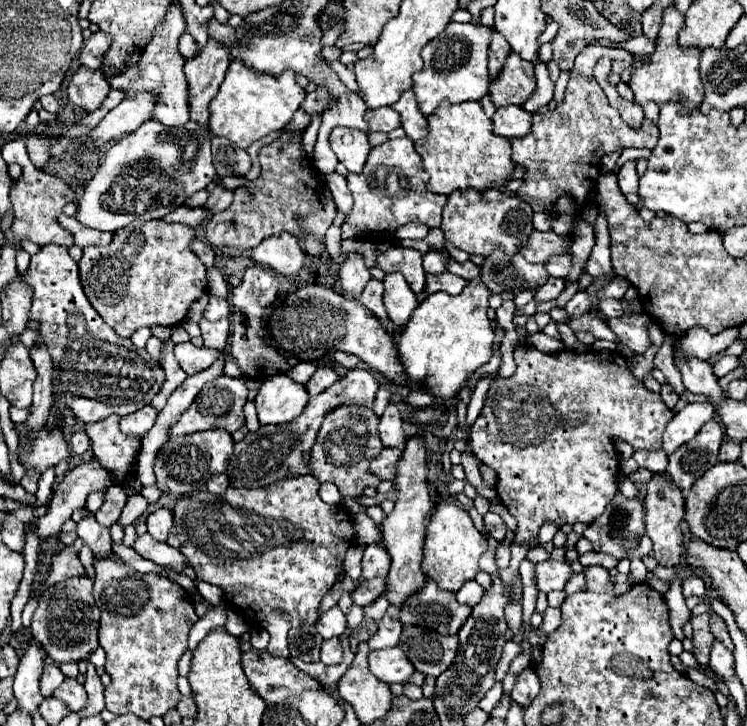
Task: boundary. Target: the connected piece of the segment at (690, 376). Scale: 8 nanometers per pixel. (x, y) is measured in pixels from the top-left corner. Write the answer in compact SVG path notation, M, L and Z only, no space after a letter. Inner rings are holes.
M676 355L674 357L674 365L682 373L682 381L684 381L686 391L706 395L714 403L726 399L722 395L722 389L718 387L718 377L714 377L712 365L708 361L686 359L682 355Z

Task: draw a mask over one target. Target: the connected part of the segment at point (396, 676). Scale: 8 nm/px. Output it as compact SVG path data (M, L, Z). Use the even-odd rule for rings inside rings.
M400 647L372 651L368 661L370 661L370 671L384 683L404 685L416 671L408 661L408 657L404 655L404 651L400 651Z

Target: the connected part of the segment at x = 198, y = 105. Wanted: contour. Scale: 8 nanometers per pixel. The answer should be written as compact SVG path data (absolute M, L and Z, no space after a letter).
M210 39L204 51L184 63L184 73L188 81L188 105L190 121L198 125L208 125L210 101L216 97L220 83L224 81L226 69L230 65L228 51L222 43Z

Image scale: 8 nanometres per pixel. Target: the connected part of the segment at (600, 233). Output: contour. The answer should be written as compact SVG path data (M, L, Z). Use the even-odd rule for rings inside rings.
M598 211L596 221L596 245L592 249L592 255L586 263L586 273L592 277L610 277L614 279L614 271L610 265L610 237L608 237L608 223L604 219L604 213Z

